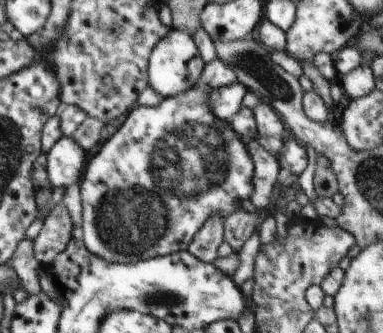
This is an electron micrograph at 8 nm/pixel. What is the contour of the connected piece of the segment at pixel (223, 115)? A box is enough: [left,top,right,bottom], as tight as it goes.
[210,81,247,125]

